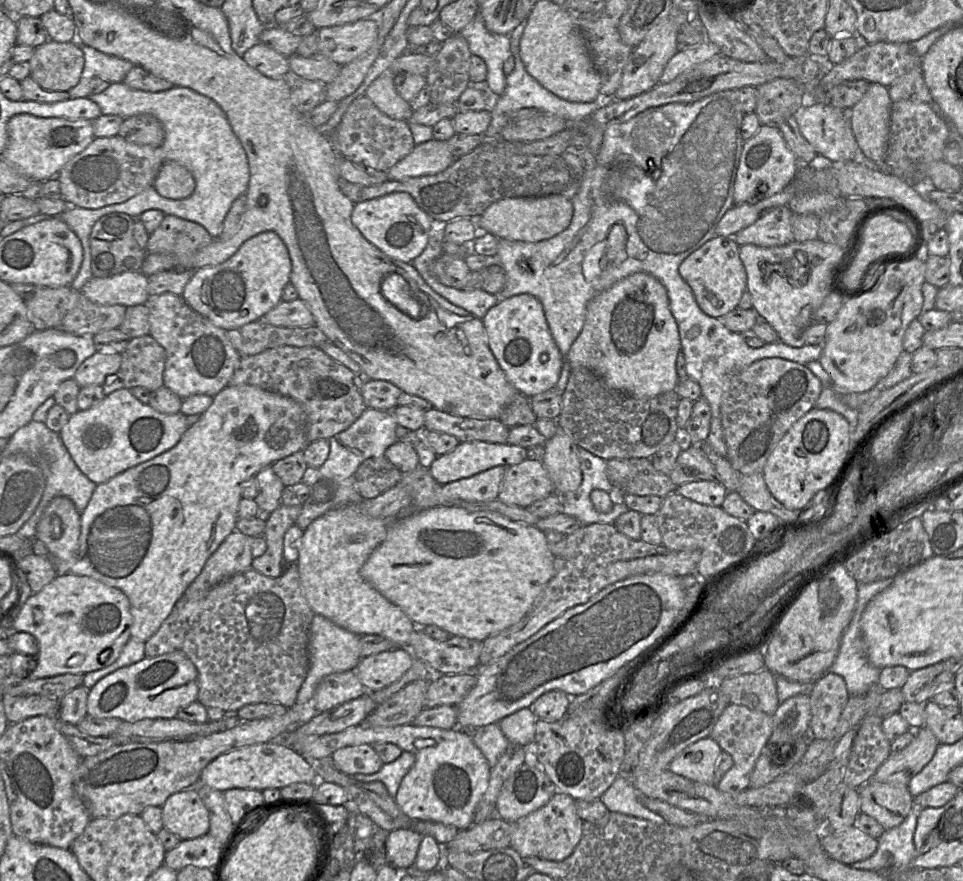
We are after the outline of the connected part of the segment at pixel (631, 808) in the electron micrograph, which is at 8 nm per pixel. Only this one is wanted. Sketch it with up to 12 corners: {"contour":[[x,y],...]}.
{"contour":[[620,775],[600,797],[610,812],[665,824]]}

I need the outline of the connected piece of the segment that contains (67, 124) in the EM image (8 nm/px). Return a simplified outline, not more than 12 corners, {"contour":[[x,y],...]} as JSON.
{"contour":[[20,113],[1,159],[37,183],[95,139],[93,121]]}

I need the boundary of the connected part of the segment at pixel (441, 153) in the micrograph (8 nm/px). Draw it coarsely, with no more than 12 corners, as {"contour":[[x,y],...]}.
{"contour":[[432,139],[386,171],[389,179],[433,175],[456,160]]}

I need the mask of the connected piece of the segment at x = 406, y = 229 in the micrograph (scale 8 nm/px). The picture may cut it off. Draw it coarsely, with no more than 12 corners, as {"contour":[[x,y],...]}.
{"contour":[[407,192],[354,203],[370,243],[408,263],[432,222]]}

